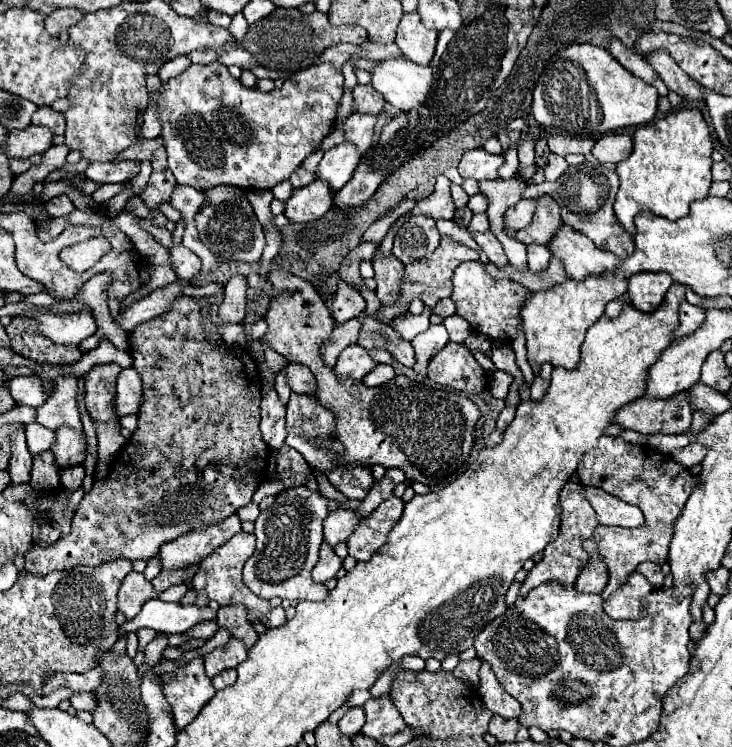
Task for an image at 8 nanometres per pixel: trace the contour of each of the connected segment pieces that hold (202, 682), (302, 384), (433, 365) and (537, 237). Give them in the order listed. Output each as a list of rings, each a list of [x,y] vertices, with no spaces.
[[[196,656],[186,666],[176,668],[172,672],[172,680],[162,684],[162,690],[172,706],[176,730],[182,730],[186,724],[190,724],[202,706],[216,694],[212,680],[204,670],[204,656]]]
[[[288,364],[284,372],[286,372],[286,378],[288,378],[292,392],[300,392],[300,394],[308,394],[308,396],[312,396],[316,392],[316,378],[308,366]]]
[[[448,342],[428,364],[428,378],[439,387],[465,394],[480,394],[486,384],[484,368],[464,344]]]
[[[540,196],[538,198],[538,208],[532,218],[532,224],[516,234],[516,238],[524,244],[544,244],[548,246],[548,240],[556,236],[560,228],[560,208],[550,196]]]

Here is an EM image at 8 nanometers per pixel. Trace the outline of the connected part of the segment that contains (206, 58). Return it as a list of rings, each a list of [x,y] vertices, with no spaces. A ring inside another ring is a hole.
[[[196,50],[196,52],[190,52],[188,58],[190,58],[192,64],[210,64],[210,62],[214,62],[218,56],[216,56],[214,50]]]

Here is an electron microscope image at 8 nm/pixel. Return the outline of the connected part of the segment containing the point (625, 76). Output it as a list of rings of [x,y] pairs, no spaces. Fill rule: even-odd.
[[[572,44],[566,50],[552,56],[538,78],[538,84],[534,88],[534,102],[532,102],[532,116],[542,126],[556,126],[572,136],[584,136],[584,134],[604,134],[610,130],[626,128],[626,126],[644,126],[650,124],[658,110],[658,92],[648,82],[640,80],[632,72],[628,72],[624,66],[616,62],[616,58],[594,44]]]

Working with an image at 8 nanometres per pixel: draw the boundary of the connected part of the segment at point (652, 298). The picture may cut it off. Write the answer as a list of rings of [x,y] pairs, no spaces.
[[[666,272],[634,274],[628,284],[628,298],[636,310],[654,312],[658,304],[662,304],[672,282],[672,276],[668,276]]]

